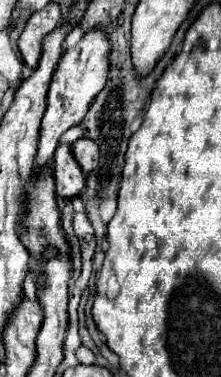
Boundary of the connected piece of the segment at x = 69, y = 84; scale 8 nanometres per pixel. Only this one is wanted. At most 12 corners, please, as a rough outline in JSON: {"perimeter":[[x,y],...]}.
{"perimeter":[[86,33],[48,89],[36,171],[84,119],[108,79],[110,45]]}

